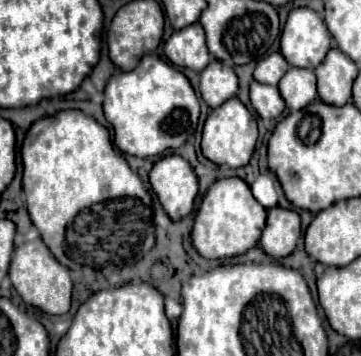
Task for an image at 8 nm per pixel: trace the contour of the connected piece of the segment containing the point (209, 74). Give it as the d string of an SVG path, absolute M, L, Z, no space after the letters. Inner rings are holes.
M213 59L199 73L199 91L209 107L219 107L237 93L237 75L231 67Z

